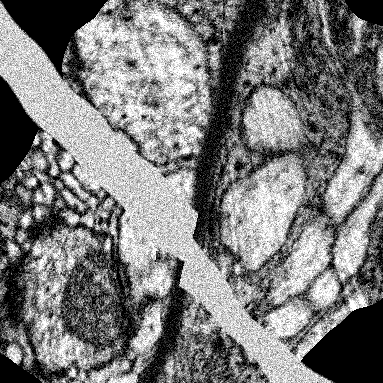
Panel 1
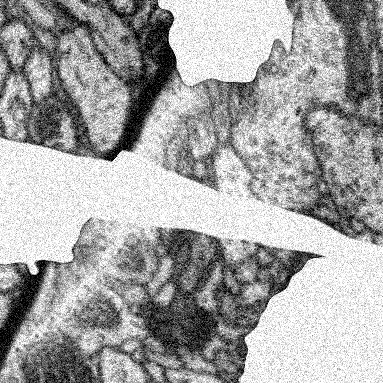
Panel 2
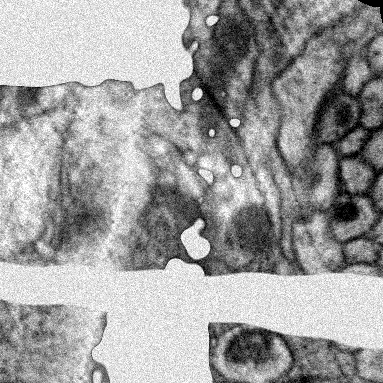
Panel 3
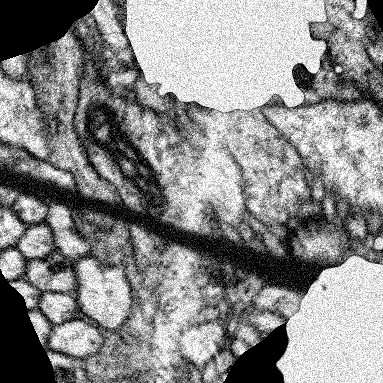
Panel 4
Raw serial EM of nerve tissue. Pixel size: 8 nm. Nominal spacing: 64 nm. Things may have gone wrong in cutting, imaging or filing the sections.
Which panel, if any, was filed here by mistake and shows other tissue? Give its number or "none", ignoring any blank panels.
1

